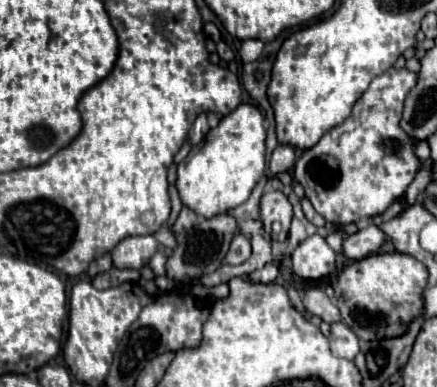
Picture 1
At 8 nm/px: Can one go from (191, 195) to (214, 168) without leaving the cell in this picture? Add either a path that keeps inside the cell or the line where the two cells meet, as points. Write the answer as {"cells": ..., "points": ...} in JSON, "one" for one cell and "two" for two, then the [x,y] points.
{"cells":"one","points":[[203,186]]}

